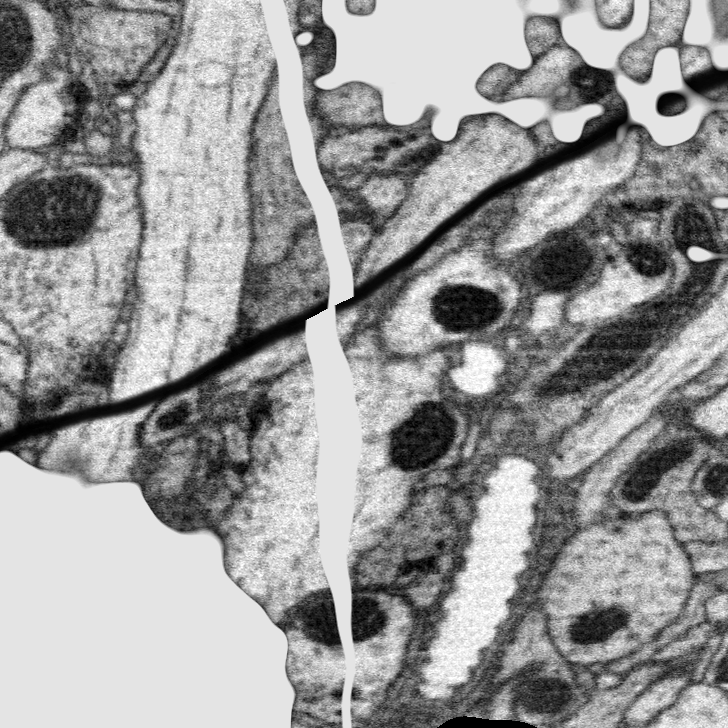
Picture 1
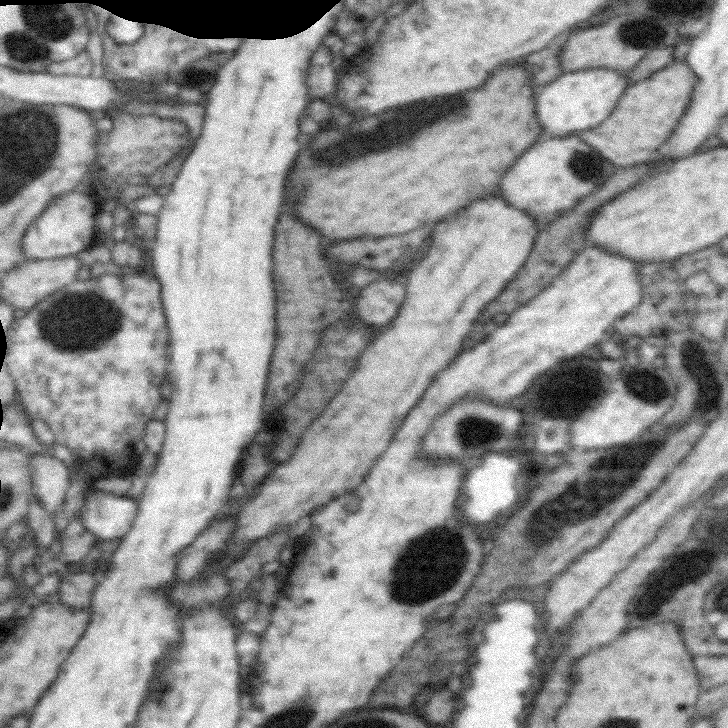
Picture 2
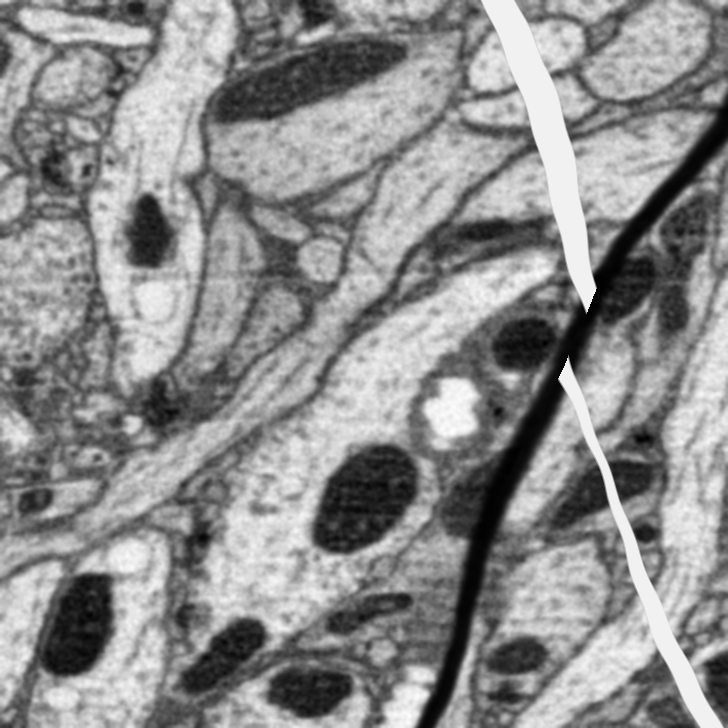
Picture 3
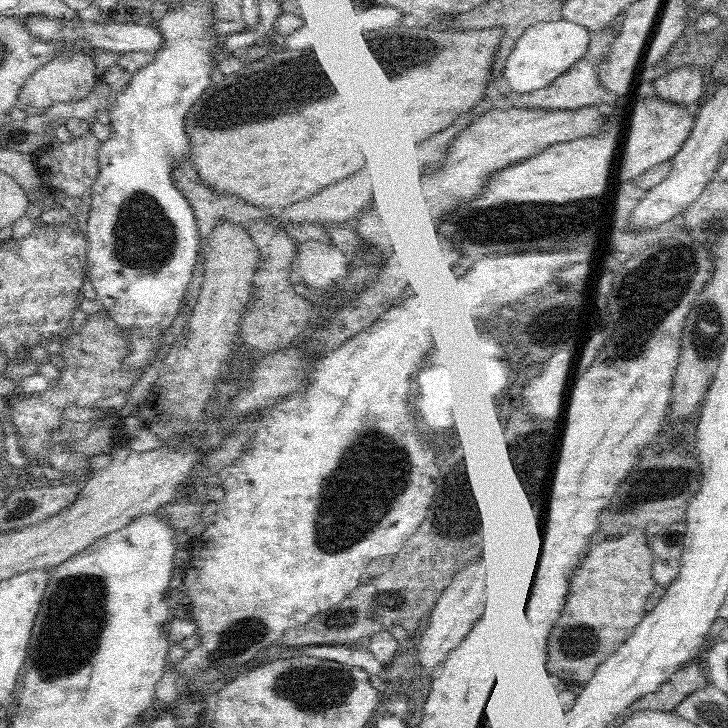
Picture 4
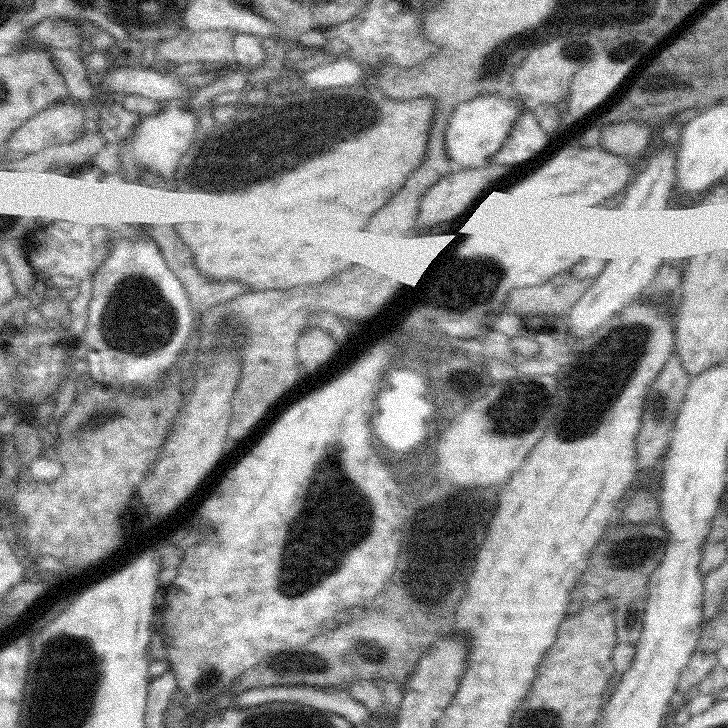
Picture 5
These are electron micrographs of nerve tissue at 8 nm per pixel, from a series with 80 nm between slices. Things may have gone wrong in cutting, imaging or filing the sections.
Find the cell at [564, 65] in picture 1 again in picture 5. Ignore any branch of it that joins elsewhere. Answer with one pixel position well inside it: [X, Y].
[529, 143]

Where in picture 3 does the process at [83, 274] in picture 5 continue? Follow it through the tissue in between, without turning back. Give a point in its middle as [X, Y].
[78, 167]

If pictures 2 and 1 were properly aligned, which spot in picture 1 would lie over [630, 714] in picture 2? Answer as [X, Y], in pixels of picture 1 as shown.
[629, 599]

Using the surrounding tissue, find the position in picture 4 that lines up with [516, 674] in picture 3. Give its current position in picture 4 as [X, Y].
[573, 662]

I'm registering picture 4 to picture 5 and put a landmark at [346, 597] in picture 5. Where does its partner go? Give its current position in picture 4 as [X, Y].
[377, 552]

